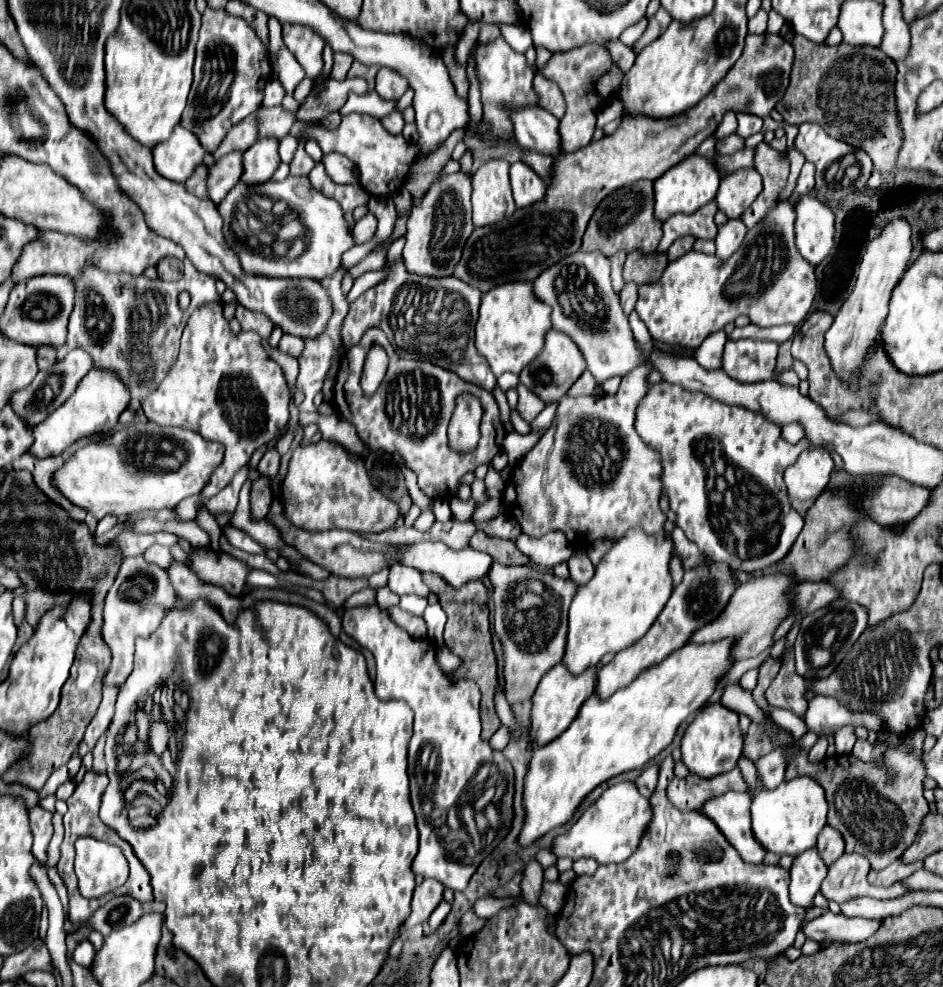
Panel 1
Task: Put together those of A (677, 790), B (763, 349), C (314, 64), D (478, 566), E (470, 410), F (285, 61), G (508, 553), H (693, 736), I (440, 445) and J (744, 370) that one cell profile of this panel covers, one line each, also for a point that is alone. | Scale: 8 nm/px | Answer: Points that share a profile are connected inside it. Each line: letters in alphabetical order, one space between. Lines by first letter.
A
B J
C
D
E
F
G
H
I

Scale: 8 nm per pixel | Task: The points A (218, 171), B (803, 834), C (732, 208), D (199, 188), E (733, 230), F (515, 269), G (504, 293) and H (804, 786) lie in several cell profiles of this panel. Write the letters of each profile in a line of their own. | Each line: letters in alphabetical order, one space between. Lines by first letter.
A
B H
C
D
E
F
G

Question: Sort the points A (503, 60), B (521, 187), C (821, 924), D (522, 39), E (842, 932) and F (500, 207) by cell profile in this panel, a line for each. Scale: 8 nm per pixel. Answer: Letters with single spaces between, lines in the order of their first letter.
A
B
C E
D
F

